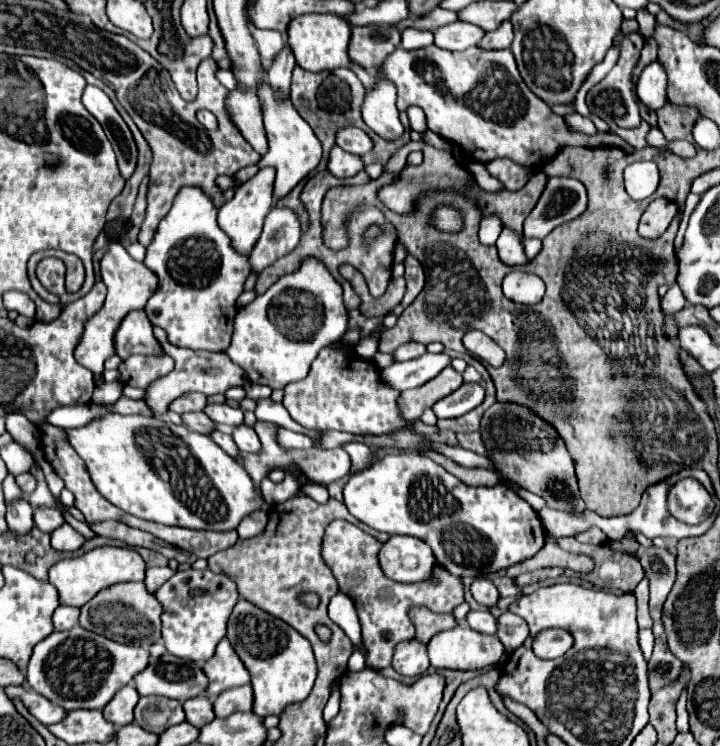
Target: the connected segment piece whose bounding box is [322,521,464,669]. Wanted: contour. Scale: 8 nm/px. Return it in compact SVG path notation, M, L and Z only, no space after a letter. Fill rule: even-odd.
M348 521L330 523L322 541L324 563L332 569L340 591L356 603L362 625L362 639L368 647L366 665L370 669L390 667L396 645L400 641L414 639L416 627L410 619L410 609L414 605L428 607L434 613L452 613L456 605L464 603L462 581L454 575L448 575L440 565L436 565L436 579L432 579L432 583L392 583L388 577L384 577L380 565L376 563L378 549L380 543L372 535L360 531Z

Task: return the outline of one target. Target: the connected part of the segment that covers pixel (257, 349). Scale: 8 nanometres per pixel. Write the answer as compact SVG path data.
M304 257L298 271L282 275L266 293L258 295L252 303L242 307L234 317L234 335L232 343L226 349L226 355L244 369L246 377L252 383L262 383L272 389L284 389L292 381L304 379L308 375L310 363L316 359L318 351L332 341L338 341L348 329L348 311L342 303L342 287L328 273L326 265L320 259Z

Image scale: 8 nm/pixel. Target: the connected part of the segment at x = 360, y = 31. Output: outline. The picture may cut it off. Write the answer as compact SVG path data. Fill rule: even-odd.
M390 25L352 27L350 59L366 71L374 71L400 45L400 33Z

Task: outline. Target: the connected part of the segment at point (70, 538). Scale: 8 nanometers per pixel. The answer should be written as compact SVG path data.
M68 523L60 525L54 533L52 533L52 545L54 549L60 549L60 551L76 551L86 539L74 531Z

